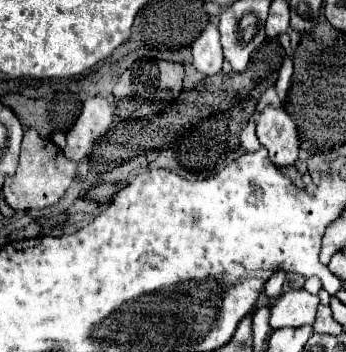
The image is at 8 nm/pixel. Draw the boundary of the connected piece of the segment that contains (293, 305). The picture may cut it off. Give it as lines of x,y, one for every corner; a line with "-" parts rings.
305,289
281,293
271,305
271,327
303,327
313,325
317,317
319,297

